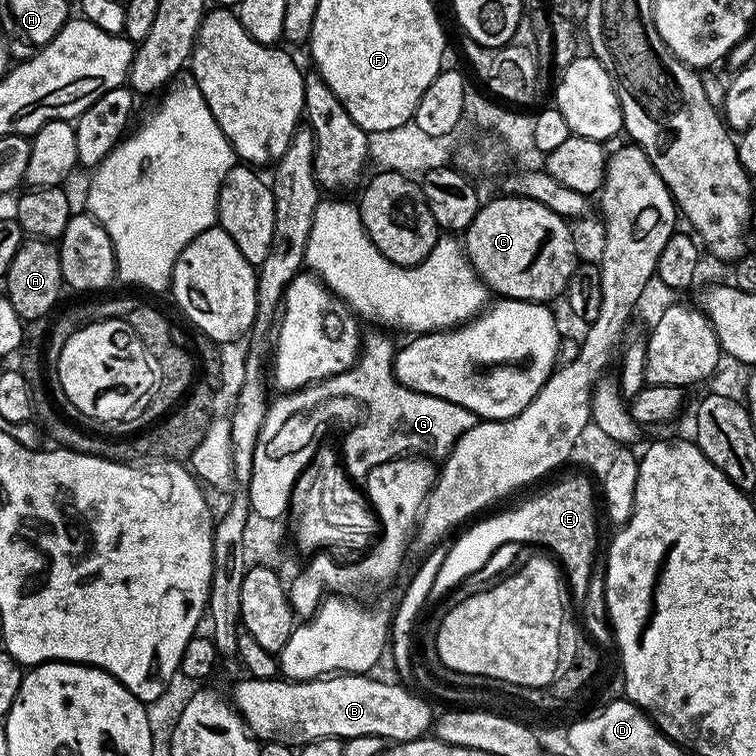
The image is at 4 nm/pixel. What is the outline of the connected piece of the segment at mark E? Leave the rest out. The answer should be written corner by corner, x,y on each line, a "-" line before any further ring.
572,476
561,484
553,486
549,492
536,496
533,500
525,502
521,508
512,508
509,512
500,512
489,520
480,518
472,527
472,568
480,572
485,564
503,544
545,544
547,551
562,565
563,575
566,577
567,587
577,598
588,594
588,583
592,573
592,563
598,555
596,548
596,500
592,497
592,484
584,476

